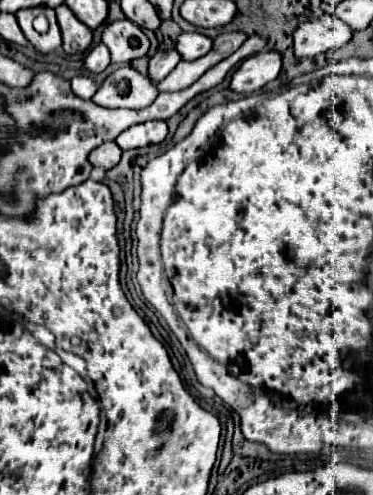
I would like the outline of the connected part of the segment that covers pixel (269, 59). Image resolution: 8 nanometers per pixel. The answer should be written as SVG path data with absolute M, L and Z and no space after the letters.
M260 51L242 61L230 81L230 91L250 95L280 75L282 57L276 51Z

